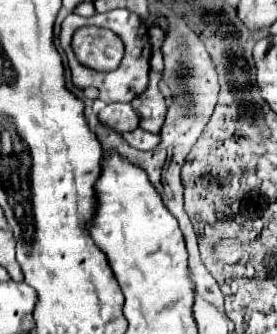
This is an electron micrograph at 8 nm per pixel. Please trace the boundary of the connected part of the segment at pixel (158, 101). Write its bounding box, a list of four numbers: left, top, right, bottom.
[131,72,167,134]

